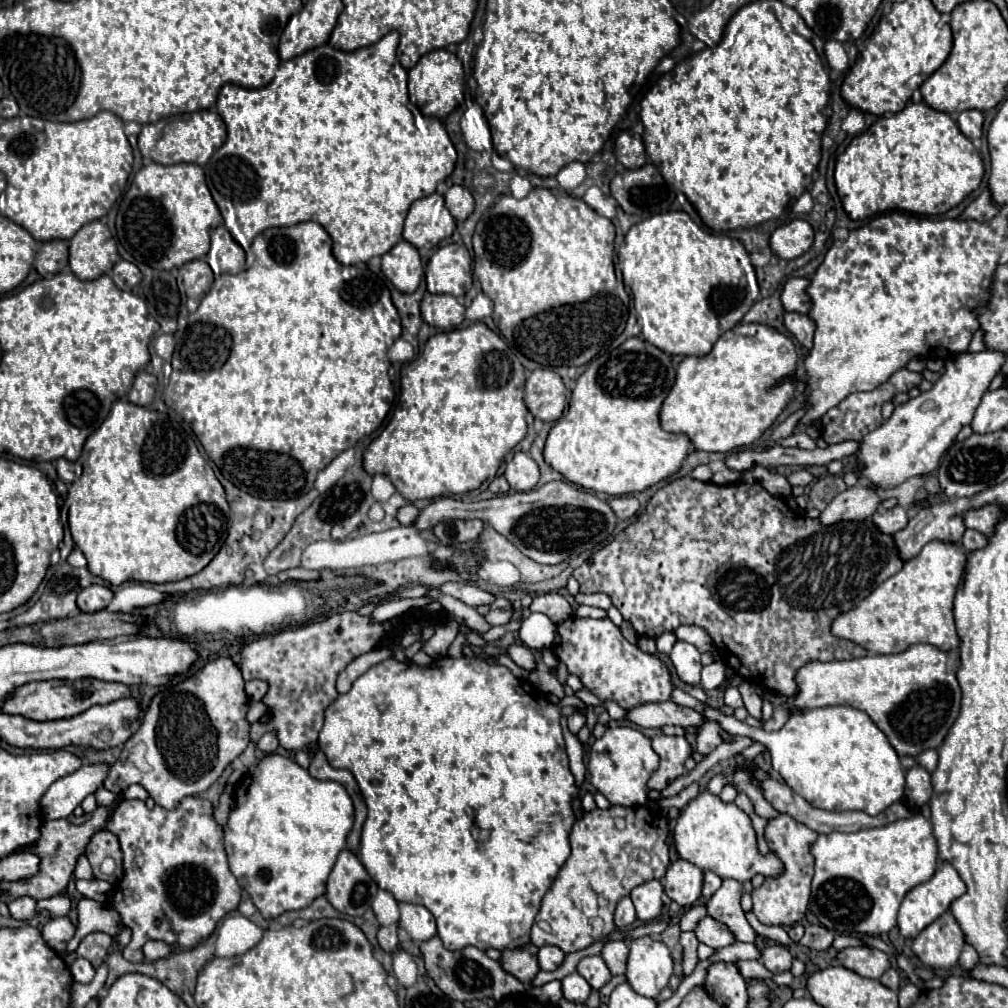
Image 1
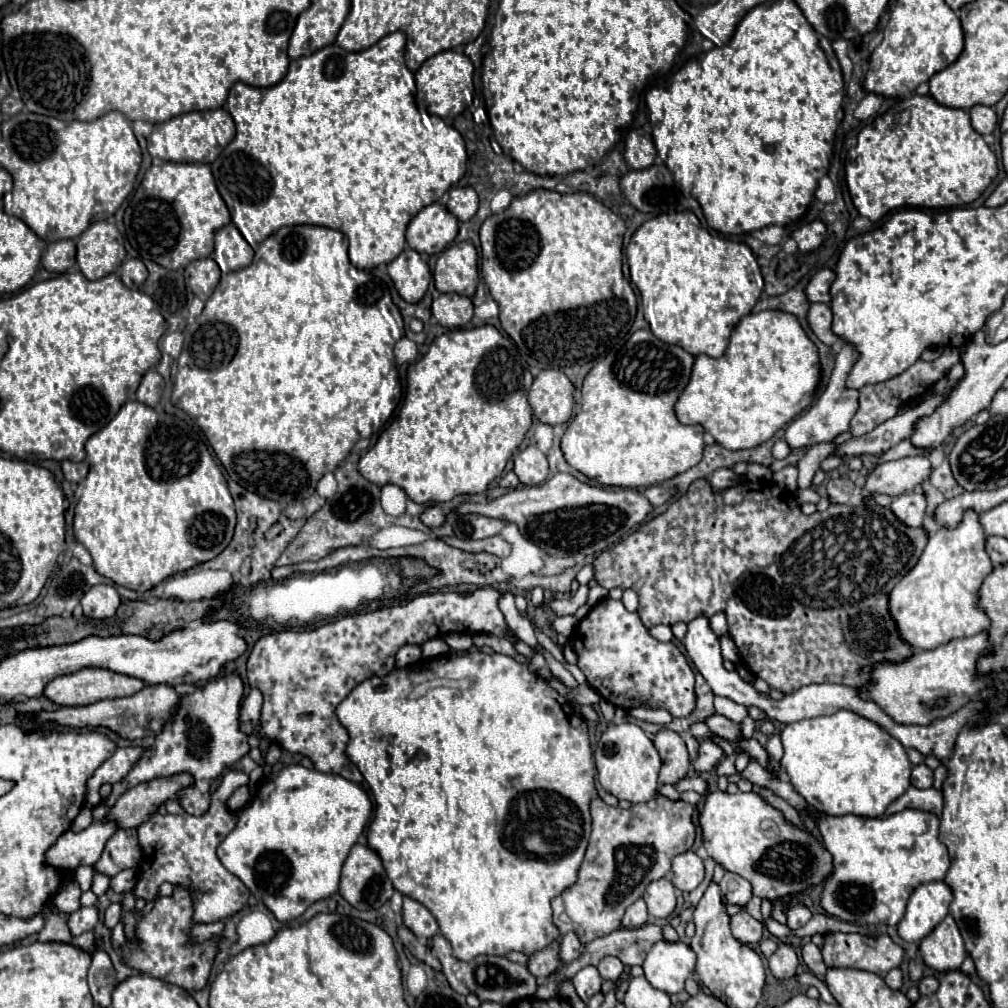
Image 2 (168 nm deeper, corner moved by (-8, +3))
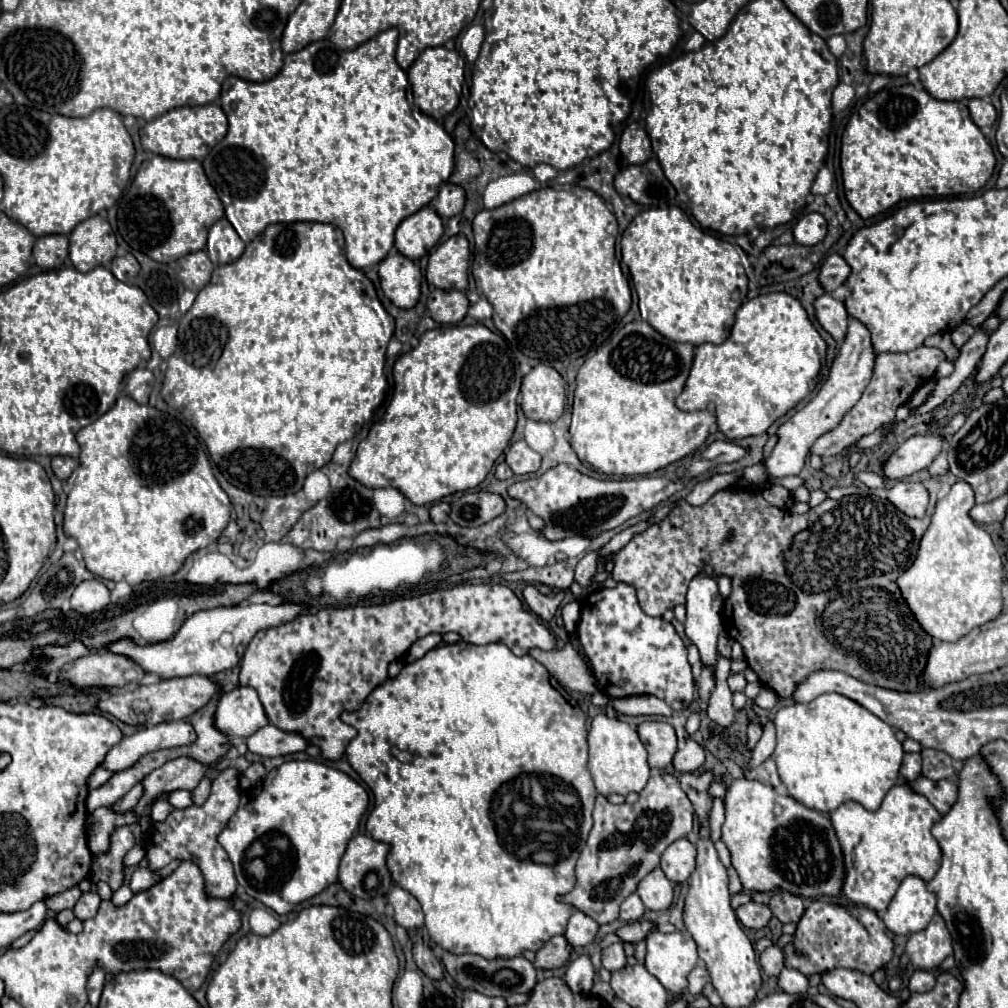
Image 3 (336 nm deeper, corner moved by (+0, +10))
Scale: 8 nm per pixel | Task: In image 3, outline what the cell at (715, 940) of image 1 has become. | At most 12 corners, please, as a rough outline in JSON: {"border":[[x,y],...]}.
{"border":[[755,901],[737,907],[739,923],[763,929],[773,917],[767,905]]}

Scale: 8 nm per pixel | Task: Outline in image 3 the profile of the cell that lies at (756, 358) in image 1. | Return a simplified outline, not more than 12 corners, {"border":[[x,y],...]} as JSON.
{"border":[[785,293],[739,307],[695,349],[675,403],[729,441],[817,385],[827,345]]}

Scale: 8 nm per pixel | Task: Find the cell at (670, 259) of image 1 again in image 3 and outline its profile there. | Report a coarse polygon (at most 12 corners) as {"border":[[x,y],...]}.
{"border":[[669,206],[621,237],[640,315],[719,345],[747,299],[740,246]]}

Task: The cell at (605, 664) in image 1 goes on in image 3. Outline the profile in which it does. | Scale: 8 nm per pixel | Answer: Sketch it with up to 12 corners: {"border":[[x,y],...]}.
{"border":[[619,583],[583,597],[577,639],[607,697],[693,703],[687,647]]}

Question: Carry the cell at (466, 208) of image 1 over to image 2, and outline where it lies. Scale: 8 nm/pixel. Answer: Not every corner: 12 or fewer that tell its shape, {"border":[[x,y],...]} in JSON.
{"border":[[471,186],[449,190],[447,210],[459,222],[475,216],[479,206]]}

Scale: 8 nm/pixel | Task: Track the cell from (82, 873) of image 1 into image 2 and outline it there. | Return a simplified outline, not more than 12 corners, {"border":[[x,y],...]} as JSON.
{"border":[[95,872],[93,892],[97,896],[109,890],[109,878]]}

